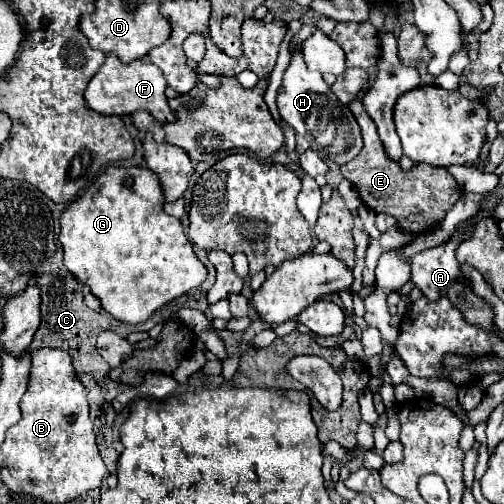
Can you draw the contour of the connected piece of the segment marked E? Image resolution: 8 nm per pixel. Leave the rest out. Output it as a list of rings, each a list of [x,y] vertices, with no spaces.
[[[353,100],[349,104],[349,110],[361,126],[363,150],[355,160],[341,166],[341,174],[353,182],[363,204],[375,212],[385,212],[393,216],[399,230],[409,234],[421,234],[423,230],[439,224],[445,218],[447,210],[461,198],[461,190],[455,178],[447,172],[447,168],[435,168],[427,164],[415,164],[411,170],[403,170],[397,162],[387,158],[383,142],[377,134],[377,126],[363,110],[363,104],[359,100]]]

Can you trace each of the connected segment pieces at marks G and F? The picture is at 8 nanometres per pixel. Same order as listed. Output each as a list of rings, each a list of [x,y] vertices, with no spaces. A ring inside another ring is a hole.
[[[109,166],[83,196],[73,200],[61,214],[59,242],[65,252],[65,268],[101,300],[105,312],[127,324],[141,324],[155,310],[187,294],[207,280],[207,268],[197,258],[191,240],[185,236],[177,218],[165,214],[165,198],[159,178],[149,168]]]
[[[109,52],[105,58],[105,64],[91,78],[85,90],[85,100],[95,112],[101,112],[101,114],[123,116],[123,114],[133,114],[137,110],[147,110],[159,122],[173,122],[175,112],[169,108],[165,88],[167,88],[167,82],[163,78],[163,72],[149,58],[141,58],[125,64],[125,62],[119,62],[117,54]]]

